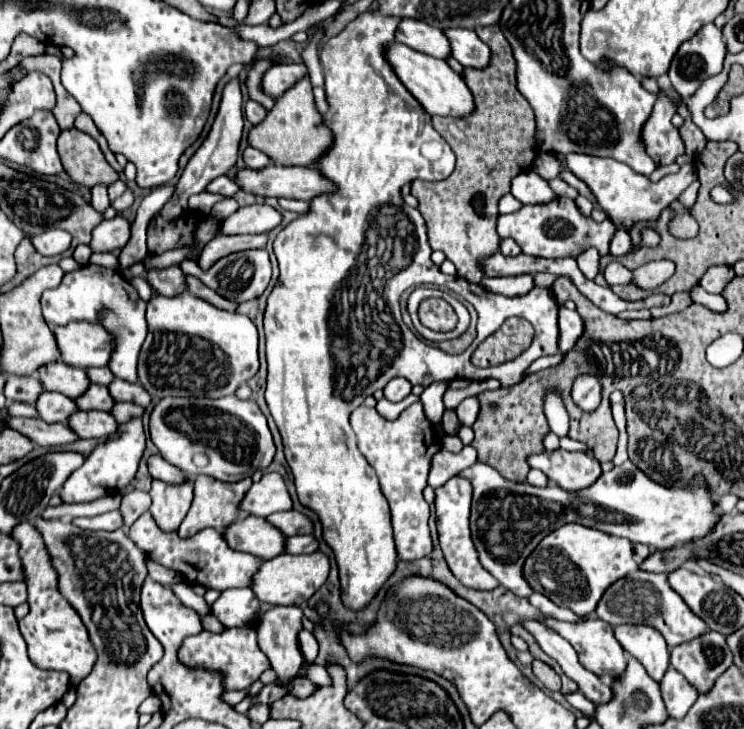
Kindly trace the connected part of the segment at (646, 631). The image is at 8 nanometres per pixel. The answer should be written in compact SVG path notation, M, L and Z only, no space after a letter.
M618 625L614 627L614 635L642 663L652 679L660 681L664 677L664 671L670 667L670 653L664 637L656 629L646 625Z

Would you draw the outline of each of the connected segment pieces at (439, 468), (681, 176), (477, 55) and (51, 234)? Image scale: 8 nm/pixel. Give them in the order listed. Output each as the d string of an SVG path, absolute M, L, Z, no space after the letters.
M466 445L460 453L448 453L444 449L440 449L434 457L432 457L432 467L428 473L428 485L432 489L440 487L442 483L446 483L450 477L462 473L466 467L476 463L476 449L472 445Z
M572 153L572 155L566 155L566 165L578 179L582 179L590 187L598 205L610 215L610 219L618 227L624 227L624 229L628 229L636 221L656 219L662 213L664 207L668 207L670 203L676 201L682 191L692 181L696 181L692 161L684 163L678 173L666 175L658 183L648 181L648 177L634 173L632 169L628 169L628 165L624 165L616 159L604 159L604 157L596 157L596 155L576 155L576 153Z
M452 27L444 31L448 35L448 41L452 45L452 57L460 61L464 67L476 67L482 69L490 61L490 49L486 43L478 39L474 31L464 31L464 27Z
M54 229L54 231L46 231L42 235L32 237L32 243L34 243L34 247L38 247L38 251L42 255L52 257L52 255L64 253L70 247L70 235L66 231Z

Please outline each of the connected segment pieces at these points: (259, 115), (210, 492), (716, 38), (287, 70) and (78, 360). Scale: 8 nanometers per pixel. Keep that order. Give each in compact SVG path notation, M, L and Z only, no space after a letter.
M248 101L246 103L246 109L244 109L244 113L246 113L246 117L248 117L248 121L252 123L252 125L258 125L258 123L262 123L264 121L264 117L266 117L266 109L264 107L260 107L260 103L256 103L256 101Z
M198 475L196 481L194 481L194 501L192 501L192 507L188 511L188 515L184 517L178 533L182 537L190 537L194 535L196 531L200 529L206 529L206 527L212 527L212 529L226 529L228 523L236 521L236 519L244 519L248 513L240 511L238 505L244 497L244 493L250 489L252 485L252 479L242 479L238 483L208 483L208 475Z
M714 23L704 25L692 39L684 41L684 43L680 45L678 53L674 55L672 65L670 65L670 69L668 69L668 77L670 77L670 81L672 81L672 87L678 91L678 95L680 95L684 101L690 99L690 97L698 91L698 87L700 87L700 83L702 83L704 79L708 79L708 77L712 77L712 75L718 75L718 73L722 71L722 61L724 61L724 57L726 57L726 43L724 43L724 39L722 39L722 31L720 31Z
M272 65L268 67L268 73L262 79L262 87L266 95L272 95L272 99L278 99L286 89L292 87L292 83L296 83L296 79L304 77L308 73L306 65Z
M72 321L72 325L54 327L52 333L56 337L58 351L60 351L60 357L64 363L68 363L72 367L104 367L104 365L108 365L108 359L112 353L112 337L106 333L104 327Z

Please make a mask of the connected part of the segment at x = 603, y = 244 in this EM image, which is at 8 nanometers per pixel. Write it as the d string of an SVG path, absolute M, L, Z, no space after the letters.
M556 197L544 205L522 205L516 213L500 215L496 231L500 239L512 237L526 255L556 259L556 257L576 257L588 247L596 247L600 255L606 255L616 226L610 219L605 219L602 223L584 219L572 199Z

